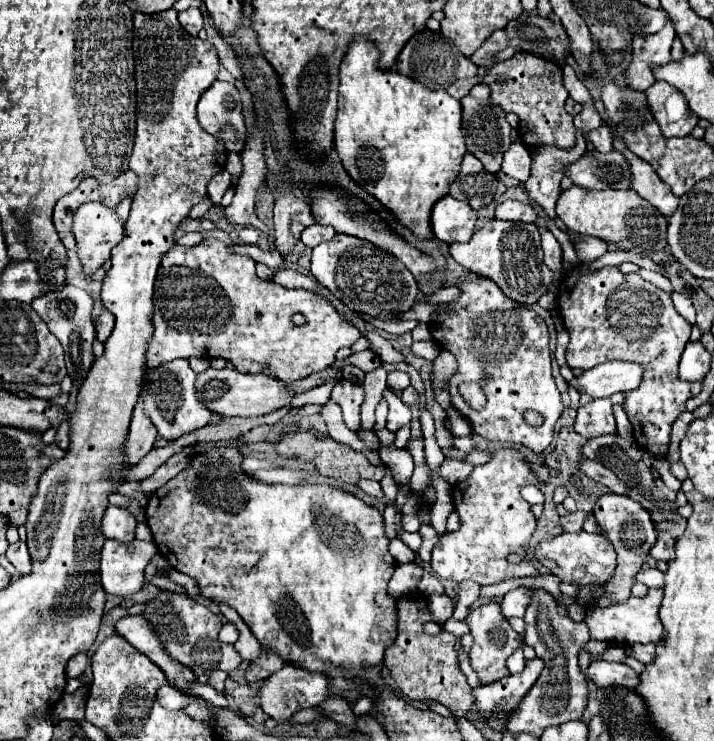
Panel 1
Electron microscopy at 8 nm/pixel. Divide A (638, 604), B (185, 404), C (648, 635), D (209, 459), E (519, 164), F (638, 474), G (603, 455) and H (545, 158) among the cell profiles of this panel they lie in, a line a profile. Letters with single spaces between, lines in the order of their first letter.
A C
B
D
E
F G
H

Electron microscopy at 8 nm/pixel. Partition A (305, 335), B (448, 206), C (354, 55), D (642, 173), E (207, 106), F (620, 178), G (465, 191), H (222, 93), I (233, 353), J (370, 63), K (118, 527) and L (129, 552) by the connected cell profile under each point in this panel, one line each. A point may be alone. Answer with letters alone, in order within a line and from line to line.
A I
B
C J
D
E H
F
G
K
L

